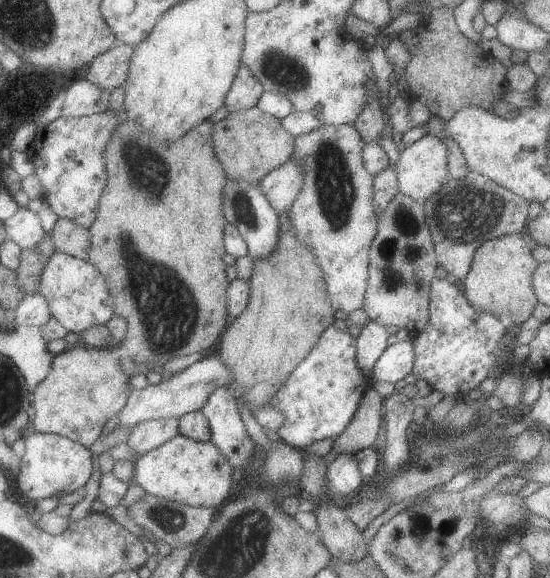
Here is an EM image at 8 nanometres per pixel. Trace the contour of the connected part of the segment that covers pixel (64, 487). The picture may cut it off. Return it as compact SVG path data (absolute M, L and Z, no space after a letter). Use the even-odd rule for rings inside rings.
M34 431L25 437L24 441L26 445L24 465L20 469L17 483L23 494L34 501L46 501L48 498L81 490L98 468L94 452L70 438Z

